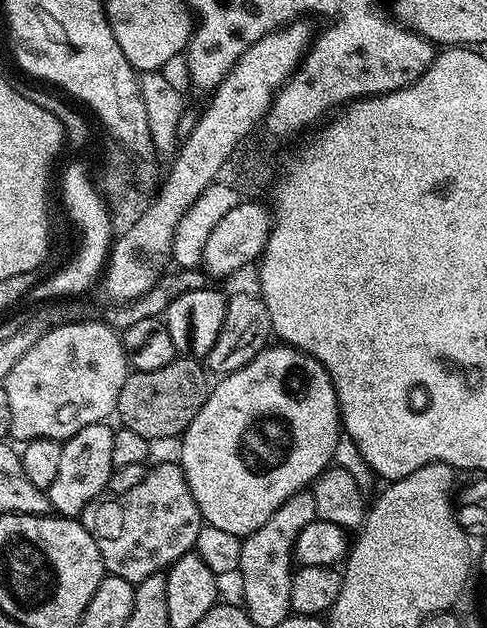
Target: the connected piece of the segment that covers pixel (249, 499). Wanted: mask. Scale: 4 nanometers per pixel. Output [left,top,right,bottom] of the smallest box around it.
[178,344,342,539]

